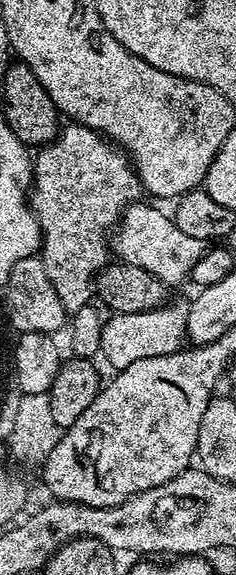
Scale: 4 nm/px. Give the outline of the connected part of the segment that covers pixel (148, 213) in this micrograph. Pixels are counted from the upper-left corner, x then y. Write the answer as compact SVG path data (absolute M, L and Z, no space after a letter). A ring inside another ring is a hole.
M144 203L129 204L120 213L116 237L110 240L111 251L125 264L141 267L165 286L187 281L192 275L192 267L206 251L205 241L182 234L169 213L167 216L162 209Z

